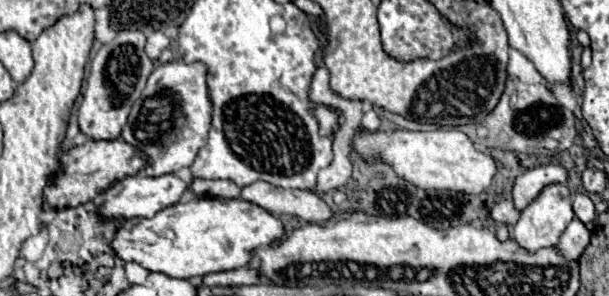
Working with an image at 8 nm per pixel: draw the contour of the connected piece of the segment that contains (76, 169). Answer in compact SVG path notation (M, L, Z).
M92 140L74 150L62 154L62 168L58 170L54 182L44 189L42 210L50 208L64 208L64 206L80 206L96 196L100 196L110 184L118 182L124 176L134 176L142 168L148 166L148 160L124 140Z

